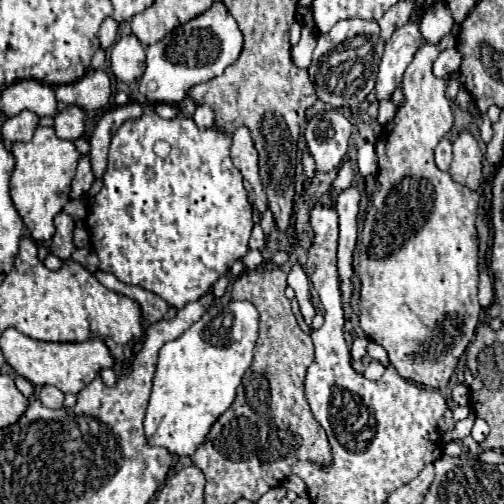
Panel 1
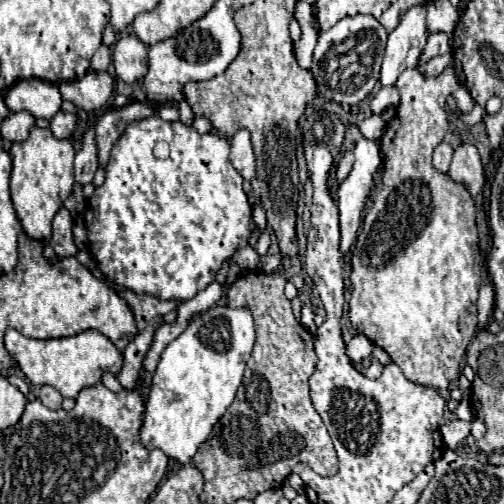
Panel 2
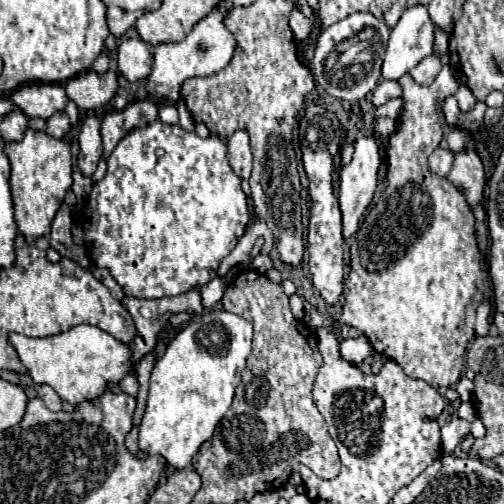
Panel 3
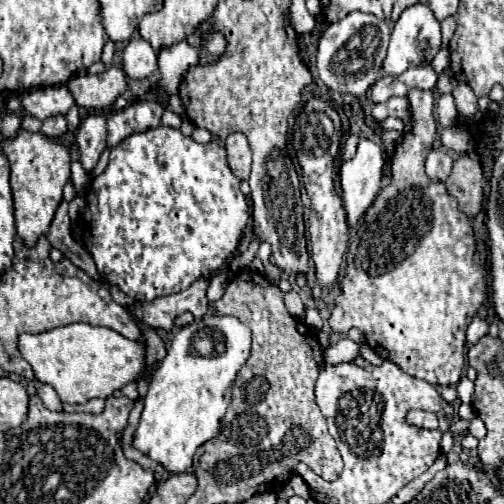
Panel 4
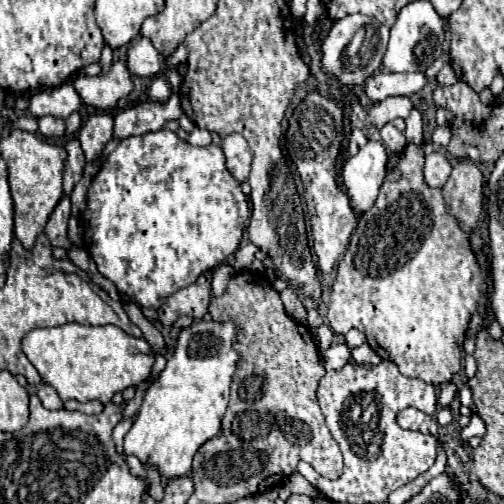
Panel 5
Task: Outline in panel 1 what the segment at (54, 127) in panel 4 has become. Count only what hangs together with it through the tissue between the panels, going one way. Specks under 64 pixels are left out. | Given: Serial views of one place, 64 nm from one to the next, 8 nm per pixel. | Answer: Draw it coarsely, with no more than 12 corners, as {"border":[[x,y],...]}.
{"border":[[68,106],[54,120],[58,138],[84,134],[84,110]]}

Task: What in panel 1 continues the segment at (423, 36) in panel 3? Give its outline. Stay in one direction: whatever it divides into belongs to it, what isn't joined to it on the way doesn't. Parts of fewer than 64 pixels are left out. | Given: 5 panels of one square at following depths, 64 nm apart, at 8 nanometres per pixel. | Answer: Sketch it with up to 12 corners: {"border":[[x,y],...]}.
{"border":[[416,20],[386,42],[376,78],[380,126],[396,114],[392,92],[420,48]]}

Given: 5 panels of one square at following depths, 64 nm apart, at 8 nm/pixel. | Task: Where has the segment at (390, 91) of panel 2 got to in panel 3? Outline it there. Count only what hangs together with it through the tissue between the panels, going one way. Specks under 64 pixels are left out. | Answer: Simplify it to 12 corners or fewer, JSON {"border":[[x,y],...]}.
{"border":[[392,80],[378,84],[372,92],[372,104],[386,104],[400,98],[402,88]]}

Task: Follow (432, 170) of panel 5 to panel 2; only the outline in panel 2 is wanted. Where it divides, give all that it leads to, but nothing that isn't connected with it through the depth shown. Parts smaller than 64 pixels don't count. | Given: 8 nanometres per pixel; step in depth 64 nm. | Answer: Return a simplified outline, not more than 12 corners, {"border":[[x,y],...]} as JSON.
{"border":[[440,142],[432,158],[434,168],[448,172],[452,150]]}

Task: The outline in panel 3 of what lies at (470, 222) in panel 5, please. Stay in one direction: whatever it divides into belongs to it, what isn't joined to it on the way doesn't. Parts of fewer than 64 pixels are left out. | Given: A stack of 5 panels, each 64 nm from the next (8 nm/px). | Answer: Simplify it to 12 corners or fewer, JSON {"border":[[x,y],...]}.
{"border":[[474,150],[456,152],[446,178],[480,202],[486,176]]}

